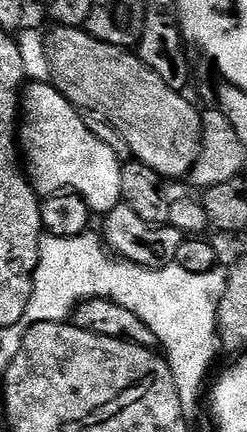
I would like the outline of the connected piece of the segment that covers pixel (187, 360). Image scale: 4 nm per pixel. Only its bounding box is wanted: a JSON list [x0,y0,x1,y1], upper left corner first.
[24,230,226,402]

